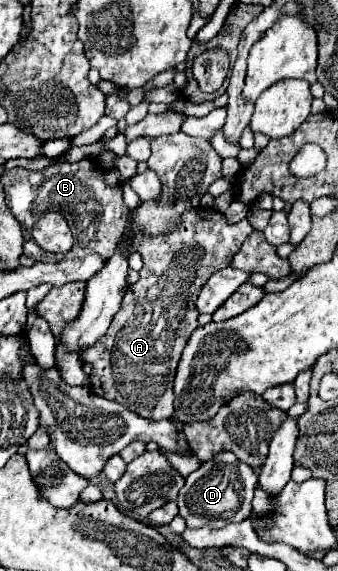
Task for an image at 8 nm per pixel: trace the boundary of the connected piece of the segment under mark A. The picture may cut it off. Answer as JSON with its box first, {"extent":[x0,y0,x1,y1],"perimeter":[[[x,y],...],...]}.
{"extent":[81,208,253,420],"perimeter":[[[211,208],[191,210],[183,214],[183,222],[177,230],[171,230],[163,236],[137,236],[133,242],[133,250],[141,254],[143,268],[139,272],[139,282],[131,284],[123,296],[121,310],[113,316],[109,330],[99,338],[93,346],[85,346],[81,350],[81,358],[93,364],[93,372],[89,376],[91,390],[99,396],[113,398],[131,412],[137,412],[151,420],[171,418],[173,416],[173,378],[181,358],[181,350],[189,340],[189,334],[199,326],[197,324],[197,294],[205,280],[225,266],[229,266],[233,254],[239,250],[243,240],[253,232],[247,218],[237,224],[225,222],[225,216]]]}

